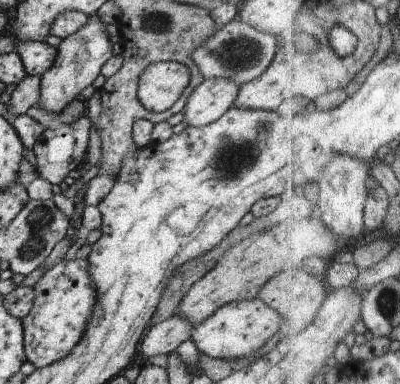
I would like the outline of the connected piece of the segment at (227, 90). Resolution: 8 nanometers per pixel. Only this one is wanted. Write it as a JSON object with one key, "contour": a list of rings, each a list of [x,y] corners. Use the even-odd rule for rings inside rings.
{"contour":[[[209,77],[191,92],[182,110],[188,127],[205,127],[234,106],[241,85],[229,77]]]}

